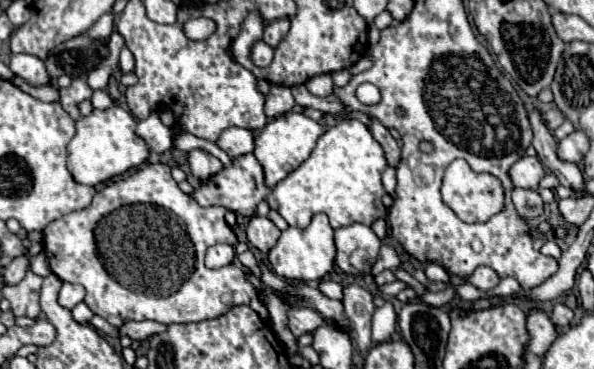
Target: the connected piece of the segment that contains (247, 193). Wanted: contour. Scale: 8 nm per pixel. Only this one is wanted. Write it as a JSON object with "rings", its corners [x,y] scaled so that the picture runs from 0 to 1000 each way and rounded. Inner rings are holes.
{"rings":[[[421,415],[421,420],[407,420],[401,431],[394,431],[391,453],[374,458],[367,474],[354,480],[347,496],[337,496],[337,507],[330,507],[327,518],[327,539],[333,556],[340,561],[354,561],[354,556],[370,556],[384,572],[394,572],[397,583],[407,588],[424,588],[434,550],[441,539],[448,539],[455,523],[455,507],[448,507],[444,496],[444,463],[441,447],[434,442],[434,431]]]}

